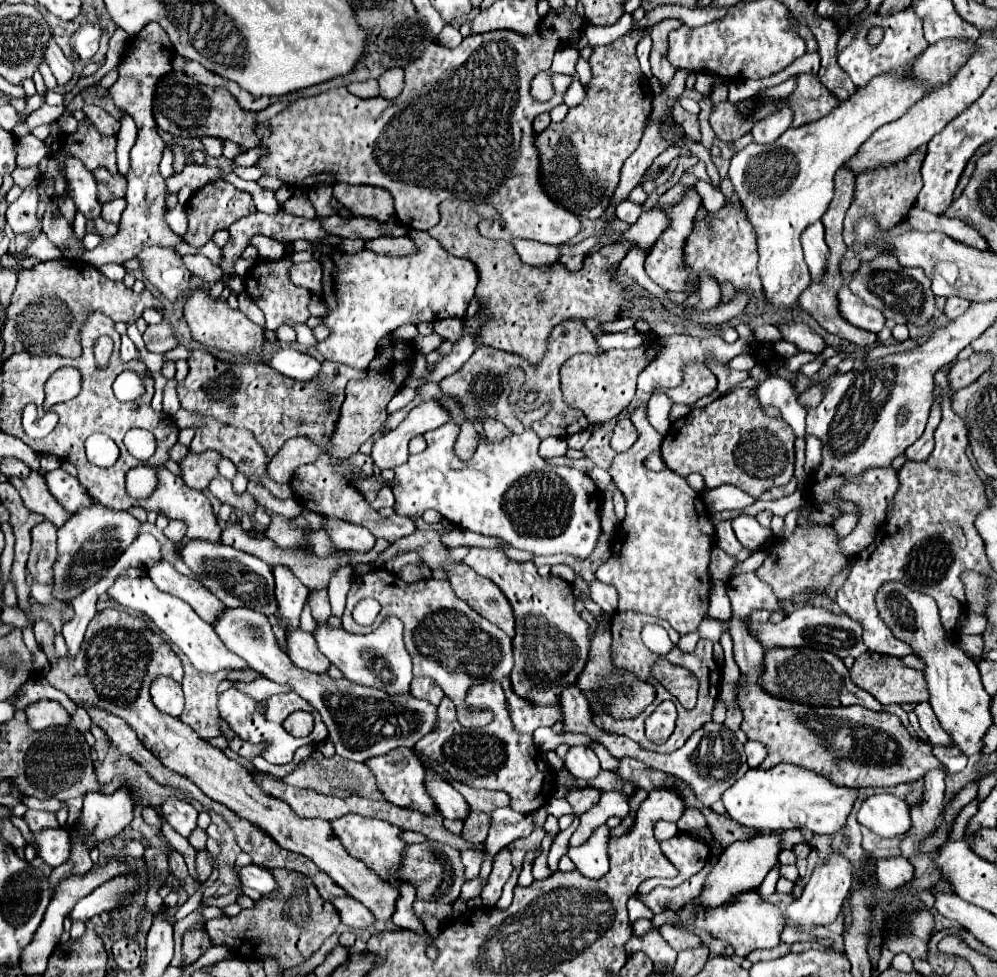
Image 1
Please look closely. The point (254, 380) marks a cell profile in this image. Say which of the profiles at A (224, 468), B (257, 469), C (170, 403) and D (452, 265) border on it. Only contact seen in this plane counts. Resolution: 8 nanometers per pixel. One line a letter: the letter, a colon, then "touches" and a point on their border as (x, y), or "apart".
A: apart
B: touches (230, 425)
C: touches (177, 396)
D: touches (346, 365)

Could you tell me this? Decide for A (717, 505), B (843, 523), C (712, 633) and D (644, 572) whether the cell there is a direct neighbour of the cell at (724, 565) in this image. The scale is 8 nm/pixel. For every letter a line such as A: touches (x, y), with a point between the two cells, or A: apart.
A: apart
B: apart
C: apart
D: touches (708, 563)

